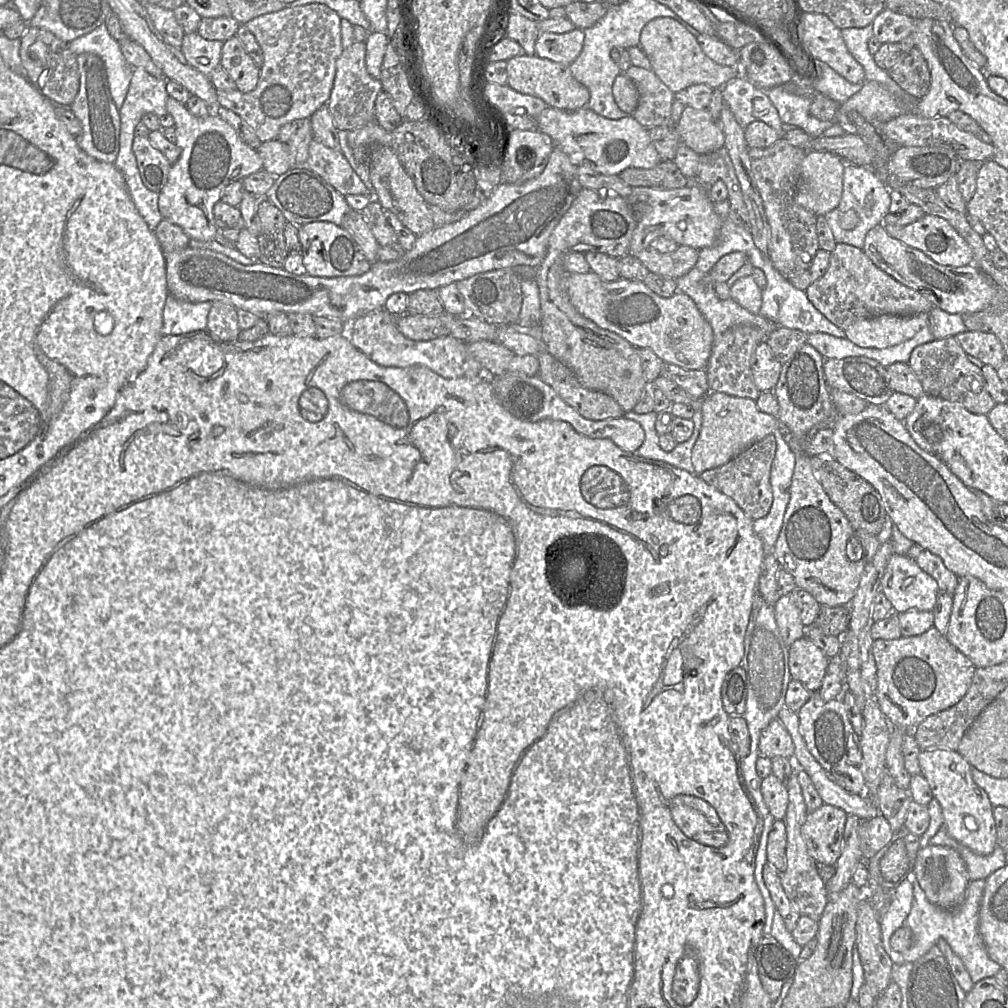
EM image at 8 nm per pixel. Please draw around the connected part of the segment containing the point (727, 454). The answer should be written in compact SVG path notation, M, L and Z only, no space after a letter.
M710 392L700 403L702 425L691 453L691 462L696 475L720 467L743 450L771 435L778 427L777 417L761 412L756 401L730 396L721 392Z

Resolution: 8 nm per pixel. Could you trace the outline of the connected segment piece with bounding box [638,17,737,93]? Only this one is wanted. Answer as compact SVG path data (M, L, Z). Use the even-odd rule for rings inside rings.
M657 17L650 20L640 33L638 46L649 59L653 72L673 93L694 84L722 88L737 77L736 67L719 65L711 60L702 51L696 37L672 18Z

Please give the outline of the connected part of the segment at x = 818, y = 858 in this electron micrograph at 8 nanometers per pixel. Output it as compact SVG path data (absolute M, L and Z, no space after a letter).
M823 803L820 808L807 814L802 826L808 854L825 883L835 874L843 848L847 817L844 810Z

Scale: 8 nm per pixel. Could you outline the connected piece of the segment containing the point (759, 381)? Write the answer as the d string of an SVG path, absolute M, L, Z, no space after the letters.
M761 343L756 348L751 358L751 369L754 384L761 393L774 390L782 365L766 343Z

